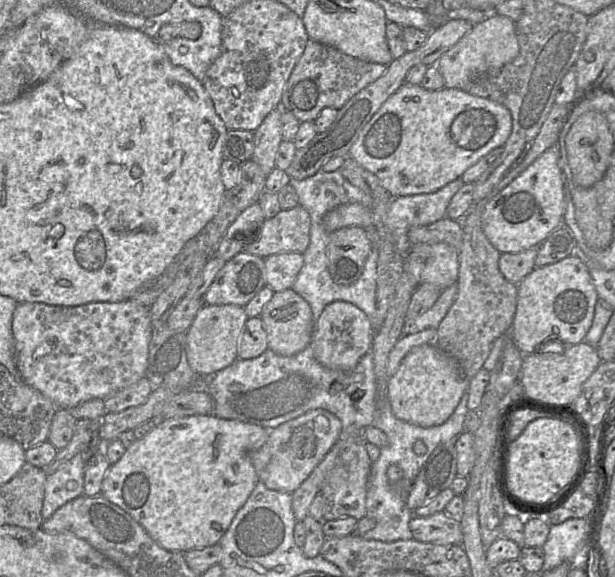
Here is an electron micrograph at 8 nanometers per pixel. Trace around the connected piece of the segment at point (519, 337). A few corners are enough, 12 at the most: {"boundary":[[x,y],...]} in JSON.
{"boundary":[[585,255],[517,284],[511,337],[522,354],[577,344],[597,299]]}

